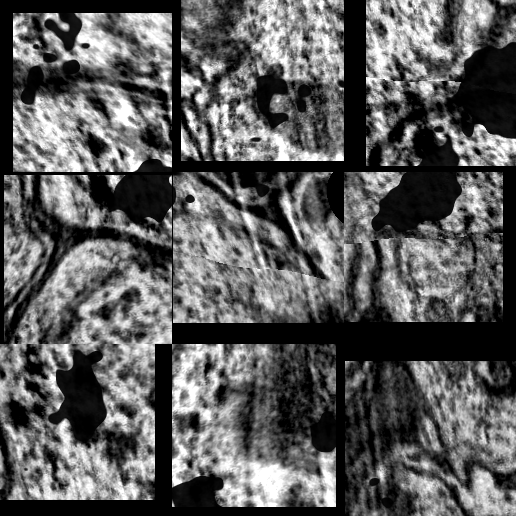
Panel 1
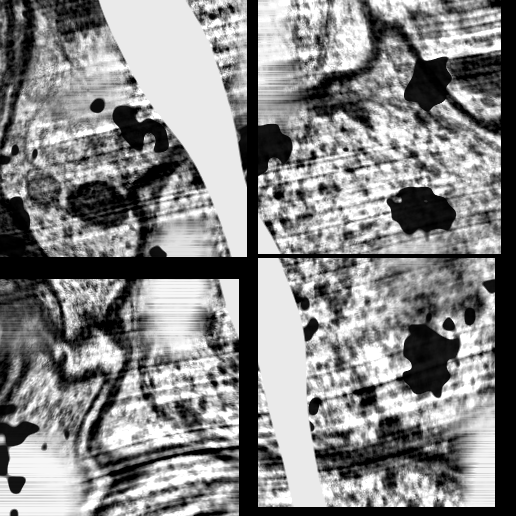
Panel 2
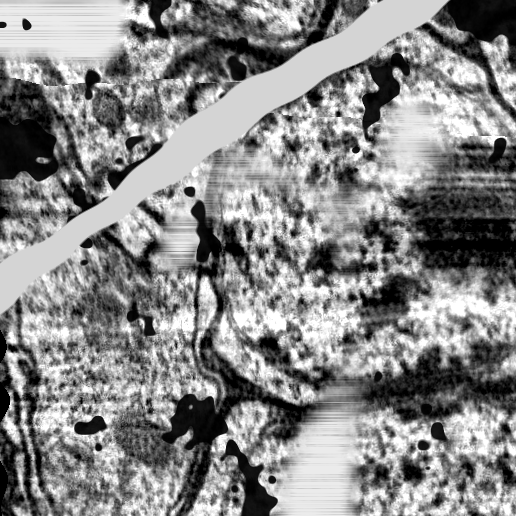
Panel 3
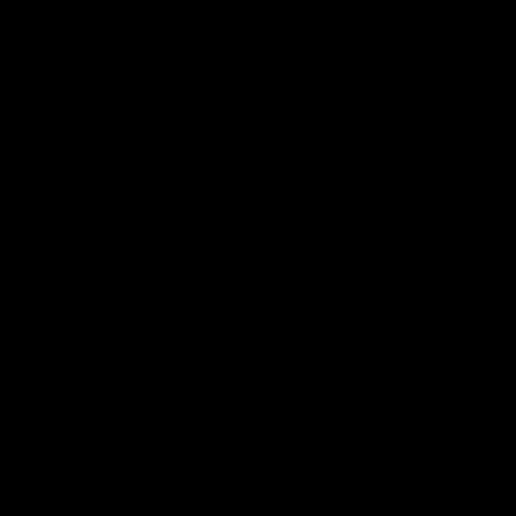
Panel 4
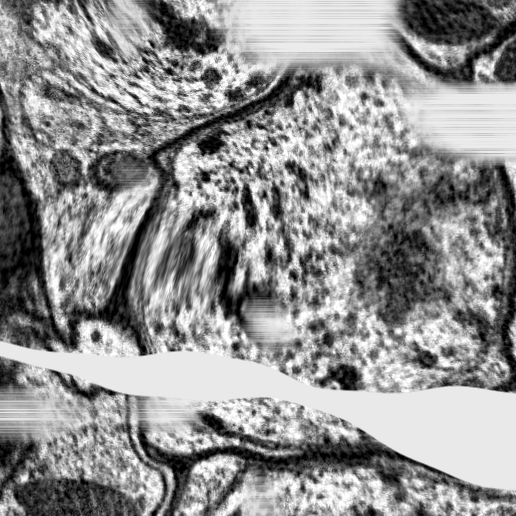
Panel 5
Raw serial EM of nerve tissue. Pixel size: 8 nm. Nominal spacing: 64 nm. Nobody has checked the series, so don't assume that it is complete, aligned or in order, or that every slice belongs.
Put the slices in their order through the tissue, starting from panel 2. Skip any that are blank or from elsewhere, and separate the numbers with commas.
2, 5, 1, 3

